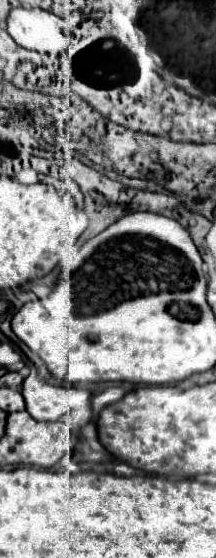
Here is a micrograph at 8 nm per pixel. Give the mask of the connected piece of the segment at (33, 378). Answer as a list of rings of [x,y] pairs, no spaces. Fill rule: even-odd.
[[[35,368],[23,382],[23,398],[27,412],[41,422],[59,422],[65,414],[79,416],[79,426],[91,420],[91,392],[51,386],[37,376]]]

